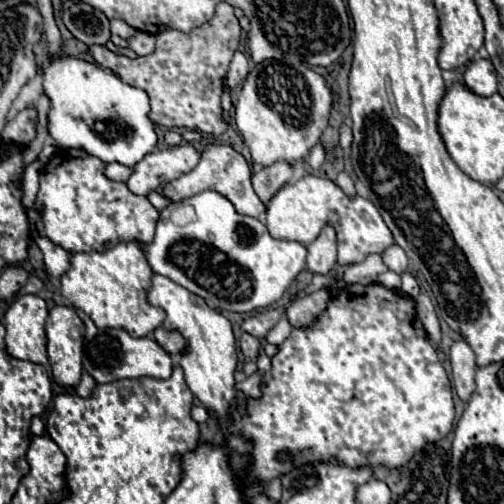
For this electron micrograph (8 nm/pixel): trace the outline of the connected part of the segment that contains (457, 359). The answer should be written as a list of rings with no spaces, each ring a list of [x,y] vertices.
[[[465,341],[453,343],[449,351],[451,367],[453,367],[453,385],[461,401],[467,401],[475,391],[475,353]]]

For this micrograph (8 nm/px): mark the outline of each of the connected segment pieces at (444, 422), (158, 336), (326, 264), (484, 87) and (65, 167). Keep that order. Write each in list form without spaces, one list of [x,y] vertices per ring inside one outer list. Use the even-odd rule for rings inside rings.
[[[349,285],[349,287],[345,287],[339,297],[331,299],[327,311],[323,311],[311,327],[291,331],[291,335],[285,339],[285,343],[279,345],[279,353],[271,359],[271,363],[273,363],[271,375],[265,373],[265,377],[263,377],[263,381],[265,381],[265,387],[261,389],[263,397],[249,399],[247,417],[241,417],[239,421],[233,421],[233,425],[229,425],[231,433],[237,431],[253,441],[251,473],[261,483],[267,483],[273,477],[279,477],[301,463],[315,463],[315,461],[329,461],[329,459],[337,459],[349,467],[359,467],[359,465],[401,467],[401,465],[407,465],[411,461],[411,457],[417,449],[423,449],[427,443],[443,439],[451,431],[451,425],[455,419],[455,407],[453,407],[449,377],[447,377],[443,365],[439,363],[439,357],[437,357],[433,345],[427,339],[423,323],[417,319],[413,299],[405,297],[401,291],[391,291],[391,289],[385,289],[381,285],[369,285],[369,287]]]
[[[157,327],[153,331],[153,339],[157,341],[157,345],[161,345],[169,355],[177,357],[181,353],[185,353],[185,347],[187,347],[187,341],[181,333],[177,331],[165,331],[163,327]]]
[[[325,227],[321,235],[307,245],[307,271],[313,275],[327,275],[335,267],[337,259],[337,239],[333,227]]]
[[[489,59],[469,63],[467,71],[463,73],[463,83],[475,95],[491,97],[497,91],[497,77],[495,77],[493,63]]]
[[[63,149],[39,173],[39,193],[35,199],[41,209],[37,233],[71,253],[107,251],[119,241],[151,241],[159,211],[147,197],[133,195],[125,183],[109,181],[103,175],[105,163],[81,149]]]

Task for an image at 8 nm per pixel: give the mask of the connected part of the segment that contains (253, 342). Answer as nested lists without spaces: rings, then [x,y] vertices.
[[[243,333],[243,337],[241,337],[241,351],[243,351],[245,357],[249,357],[249,359],[255,361],[257,355],[259,355],[259,351],[261,351],[261,341],[255,339],[255,337],[251,337],[249,333]]]

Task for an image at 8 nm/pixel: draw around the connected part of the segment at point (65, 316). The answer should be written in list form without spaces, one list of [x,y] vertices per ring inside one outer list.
[[[55,305],[45,321],[45,331],[47,353],[55,381],[63,387],[77,385],[83,373],[83,321],[73,307]]]

